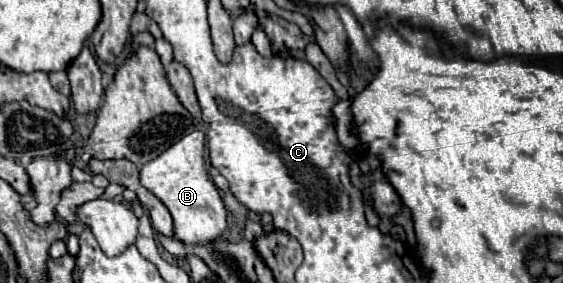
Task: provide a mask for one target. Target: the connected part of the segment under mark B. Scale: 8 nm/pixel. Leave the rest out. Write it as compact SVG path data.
M193 131L141 167L141 185L165 203L175 221L175 237L185 245L207 243L227 229L227 211L207 173L203 139L201 131Z

